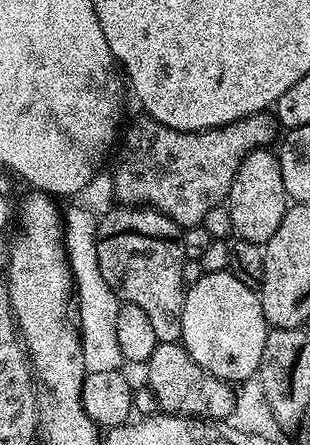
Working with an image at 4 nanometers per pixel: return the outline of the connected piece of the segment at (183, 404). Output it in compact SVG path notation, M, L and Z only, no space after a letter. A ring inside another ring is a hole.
M158 344L155 354L151 354L149 363L144 365L144 383L157 399L158 409L162 413L174 416L196 416L202 420L228 421L232 408L236 404L235 388L230 381L215 378L203 366L199 366L187 354L185 345Z

